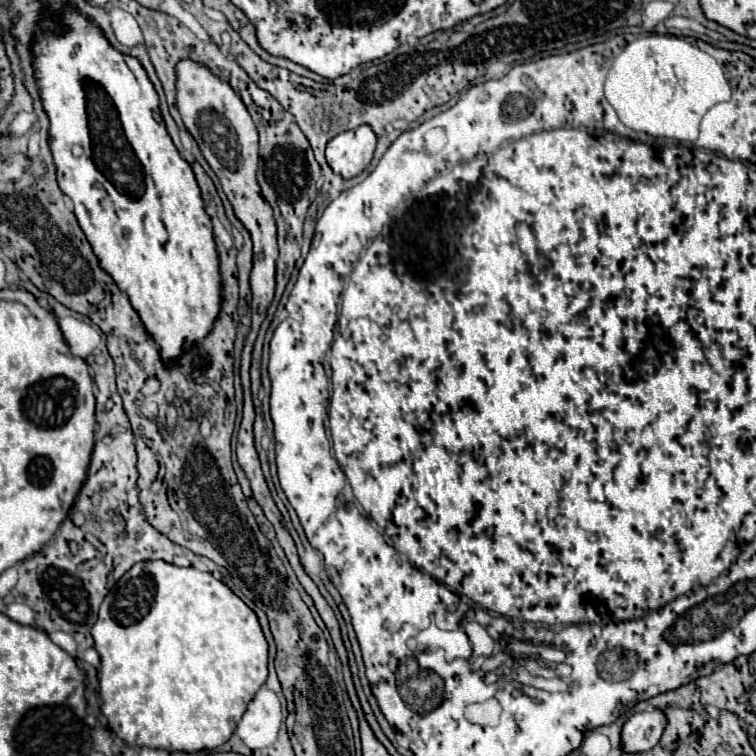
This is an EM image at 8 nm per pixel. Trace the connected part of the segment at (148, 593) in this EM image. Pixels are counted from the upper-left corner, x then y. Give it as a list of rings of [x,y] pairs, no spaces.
[[[162,560],[138,562],[136,566],[132,566],[104,598],[100,606],[98,622],[92,626],[92,638],[94,638],[94,648],[100,654],[100,668],[98,668],[98,686],[100,686],[100,698],[102,698],[100,710],[108,720],[108,728],[118,738],[138,748],[156,748],[156,750],[166,750],[166,752],[194,754],[194,752],[214,750],[222,746],[234,734],[234,728],[238,720],[242,718],[242,714],[246,712],[248,702],[262,688],[268,676],[268,644],[266,644],[266,638],[262,634],[256,614],[224,582],[216,580],[210,572],[202,572],[192,566],[178,568]]]

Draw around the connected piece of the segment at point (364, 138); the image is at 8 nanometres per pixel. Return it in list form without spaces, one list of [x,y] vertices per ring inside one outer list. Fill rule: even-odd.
[[[364,124],[334,136],[326,146],[326,162],[344,180],[350,180],[370,164],[374,148],[376,136],[372,128]]]

